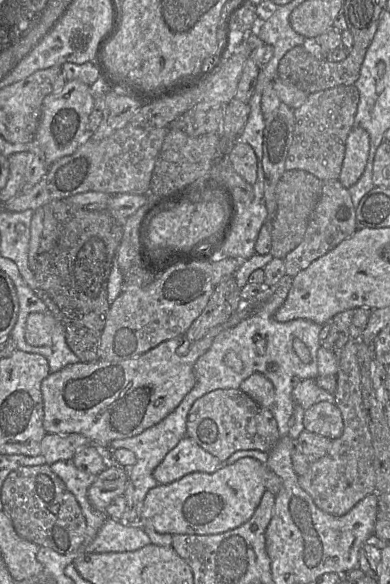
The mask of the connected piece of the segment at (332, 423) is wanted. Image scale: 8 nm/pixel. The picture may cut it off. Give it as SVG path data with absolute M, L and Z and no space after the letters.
M320 401L305 409L303 425L305 430L331 440L339 438L344 429L340 409L329 401Z

